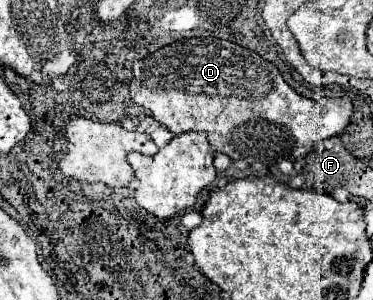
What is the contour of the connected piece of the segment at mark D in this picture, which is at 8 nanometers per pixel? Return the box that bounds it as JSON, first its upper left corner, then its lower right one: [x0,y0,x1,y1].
[129,37,351,165]

